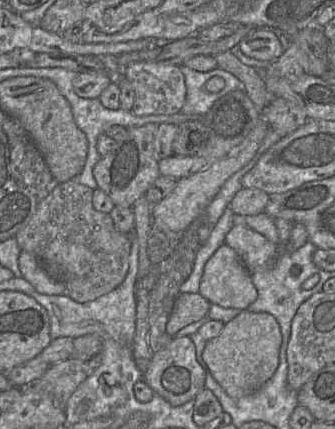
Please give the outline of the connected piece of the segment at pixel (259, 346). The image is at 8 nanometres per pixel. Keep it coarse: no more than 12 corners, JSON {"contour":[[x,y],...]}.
{"contour":[[242,310],[202,358],[232,398],[276,372],[282,333],[268,312]]}

